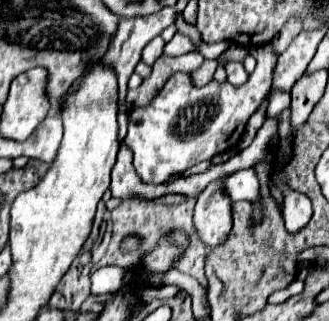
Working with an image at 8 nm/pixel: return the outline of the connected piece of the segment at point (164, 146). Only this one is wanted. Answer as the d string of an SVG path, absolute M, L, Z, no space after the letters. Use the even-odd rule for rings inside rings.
M272 44L252 46L250 52L252 52L254 58L264 58L264 62L260 62L260 60L256 62L256 70L250 74L248 82L242 84L242 86L232 86L230 82L216 82L216 80L212 80L204 88L196 88L190 82L190 76L182 72L182 74L170 76L170 80L164 84L164 88L154 96L154 100L148 106L138 106L138 108L130 110L130 114L128 114L128 136L126 136L124 142L132 150L134 168L138 172L138 176L142 178L142 182L164 184L172 176L188 170L190 166L194 166L198 162L204 162L204 160L210 160L212 156L216 156L220 152L226 152L226 150L234 148L240 142L250 116L260 108L260 104L264 102L264 98L270 92L272 74L274 74L276 62L278 62L278 54L272 50ZM202 102L204 102L204 116L200 112L200 130L198 130L198 112L196 112L196 108L200 110ZM178 126L188 126L190 130L198 130L198 132L190 132L190 134L184 132L184 134L180 134Z

